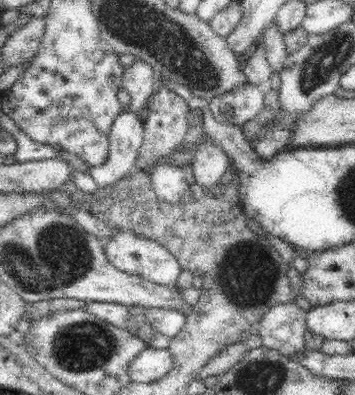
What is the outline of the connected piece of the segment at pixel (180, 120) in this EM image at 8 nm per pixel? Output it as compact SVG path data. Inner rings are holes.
M156 90L150 99L145 119L143 119L143 141L138 151L136 167L149 167L157 159L169 155L175 147L183 143L187 131L190 129L188 111L191 106L177 93L171 91Z

